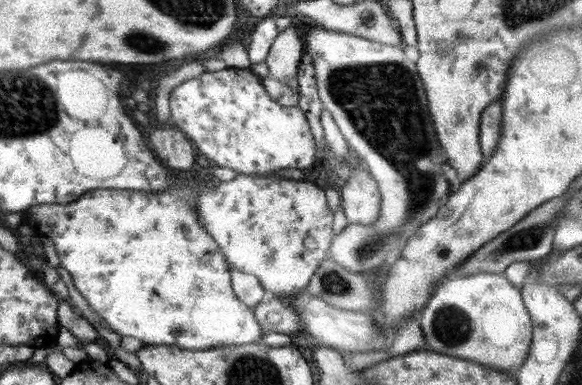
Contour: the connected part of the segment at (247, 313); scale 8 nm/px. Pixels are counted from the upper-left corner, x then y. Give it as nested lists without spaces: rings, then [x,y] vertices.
[[[179,178],[179,181],[167,189],[147,193],[128,189],[94,189],[86,191],[78,200],[66,204],[38,204],[24,212],[22,224],[30,226],[38,237],[50,238],[60,260],[60,268],[65,268],[72,275],[72,282],[80,294],[86,298],[94,312],[120,336],[133,336],[147,345],[172,345],[184,350],[205,350],[230,344],[248,344],[258,342],[264,335],[254,311],[246,306],[236,295],[231,286],[231,264],[222,256],[216,242],[206,234],[196,218],[195,190],[193,180]]]

